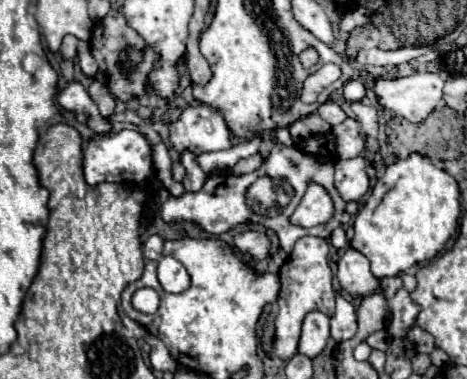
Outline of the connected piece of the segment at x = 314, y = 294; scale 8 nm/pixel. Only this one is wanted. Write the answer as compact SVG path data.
M304 236L296 242L286 264L280 268L280 294L278 294L278 316L276 316L276 338L274 354L280 360L290 360L298 352L300 326L310 310L319 310L329 317L334 314L336 294L332 288L332 272L328 266L328 242L314 236Z

